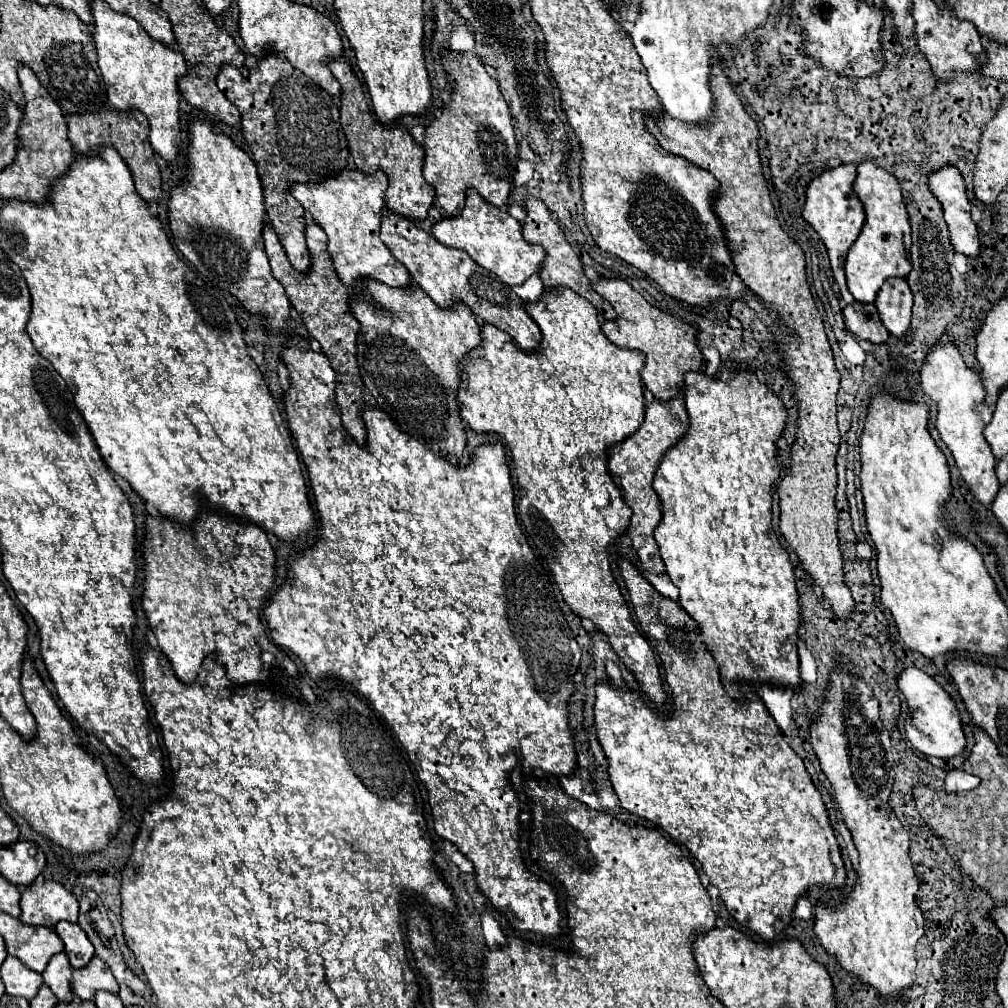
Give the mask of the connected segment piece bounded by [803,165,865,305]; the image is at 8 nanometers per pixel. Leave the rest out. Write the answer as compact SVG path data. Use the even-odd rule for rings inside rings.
M839 165L835 169L823 171L821 175L817 175L807 185L807 201L805 201L805 207L803 207L805 221L815 227L815 231L821 235L821 239L823 239L827 251L829 251L833 277L839 285L839 293L841 293L841 299L845 301L845 305L851 305L855 301L853 295L849 293L847 285L845 285L845 257L847 257L849 247L859 237L861 227L865 225L863 203L859 201L859 197L853 191L855 179L857 179L857 167L855 165Z

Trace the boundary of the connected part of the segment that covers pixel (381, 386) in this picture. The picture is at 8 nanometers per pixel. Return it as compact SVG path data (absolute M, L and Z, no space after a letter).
M367 281L367 289L383 307L381 311L357 295L351 297L351 311L361 323L357 359L369 393L367 397L371 397L375 407L385 411L405 435L415 433L417 439L441 457L463 459L467 433L459 415L457 389L463 371L461 361L483 339L481 325L463 303L453 309L441 309L419 287L405 291L391 289L379 281Z

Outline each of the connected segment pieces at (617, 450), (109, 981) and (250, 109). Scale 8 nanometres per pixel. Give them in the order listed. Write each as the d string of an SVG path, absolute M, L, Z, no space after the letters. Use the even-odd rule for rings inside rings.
M679 393L669 403L661 403L657 399L653 403L647 403L645 421L643 421L641 429L637 433L633 433L631 437L627 437L623 443L619 443L619 447L611 447L611 453L609 453L609 473L611 473L613 481L619 485L625 503L633 509L627 535L631 537L633 549L641 561L641 569L655 573L655 575L665 573L665 565L663 565L659 547L653 537L655 527L663 519L663 507L661 507L659 495L655 495L653 477L655 477L655 471L657 471L665 451L675 447L675 443L679 443L679 439L683 439L687 435L689 419L687 419L687 409L685 409L683 399L685 399L685 395Z
M93 957L87 967L73 971L73 993L83 1001L91 1001L95 997L95 991L99 989L117 993L119 985L109 967L105 967L99 957Z
M279 53L261 59L247 79L233 65L225 65L217 75L217 87L241 113L241 129L263 183L267 217L291 265L305 273L311 267L305 243L305 211L289 187L293 183L321 183L351 167L347 139L339 125L339 107L331 95Z

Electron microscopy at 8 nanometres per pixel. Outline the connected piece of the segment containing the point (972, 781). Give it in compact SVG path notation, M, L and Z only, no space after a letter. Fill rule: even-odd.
M951 769L945 777L945 791L969 791L979 785L975 775L965 773L963 769Z

